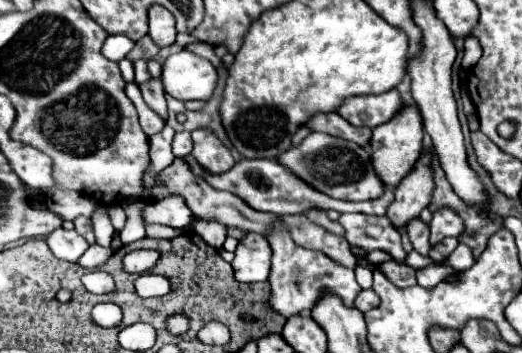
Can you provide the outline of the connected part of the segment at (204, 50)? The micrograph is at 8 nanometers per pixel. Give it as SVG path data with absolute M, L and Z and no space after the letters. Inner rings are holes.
M190 43L190 45L186 45L186 49L188 51L194 51L198 57L208 59L214 67L222 67L222 61L214 55L214 47L212 45L206 45L206 43Z

